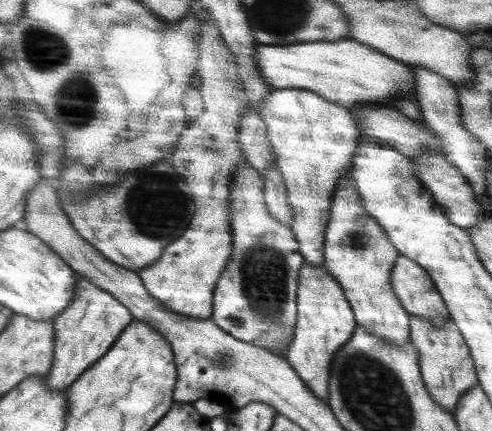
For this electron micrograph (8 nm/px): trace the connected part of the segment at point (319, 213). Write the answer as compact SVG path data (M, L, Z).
M272 89L255 109L267 125L267 136L276 153L293 211L291 229L299 241L299 251L312 265L324 264L325 235L331 214L331 201L341 178L349 174L361 130L350 107L337 104L309 89Z

